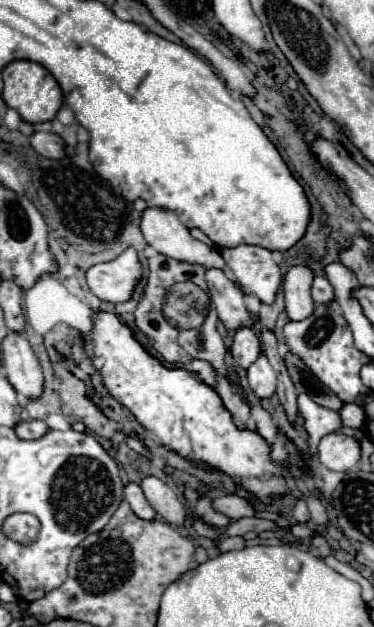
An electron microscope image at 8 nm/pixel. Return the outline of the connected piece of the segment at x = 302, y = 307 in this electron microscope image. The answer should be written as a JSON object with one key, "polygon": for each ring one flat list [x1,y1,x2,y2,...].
{"polygon":[[293,266,289,268,283,284,285,292,285,312,289,320,305,320,313,314,313,298,311,298,311,282,313,272,307,266]]}

